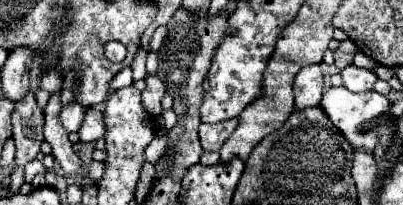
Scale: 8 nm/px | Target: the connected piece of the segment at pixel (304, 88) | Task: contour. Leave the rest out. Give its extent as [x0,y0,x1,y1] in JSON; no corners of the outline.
[295,64,323,108]

